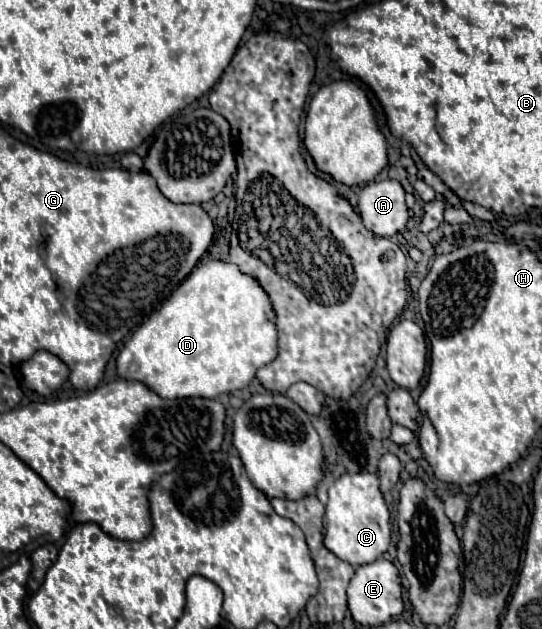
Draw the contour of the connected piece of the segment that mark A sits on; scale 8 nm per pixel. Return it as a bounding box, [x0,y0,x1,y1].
[358,180,408,236]

